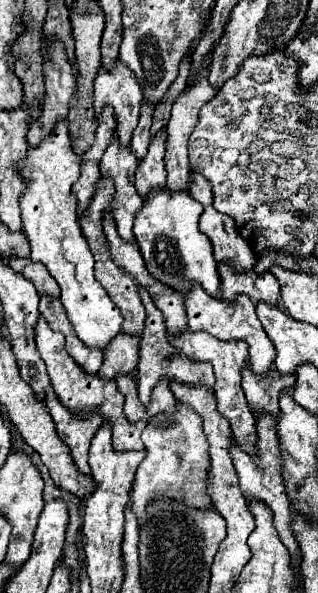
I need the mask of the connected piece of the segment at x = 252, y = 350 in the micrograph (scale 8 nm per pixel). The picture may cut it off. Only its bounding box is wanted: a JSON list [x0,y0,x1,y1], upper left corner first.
[185,284,275,374]

